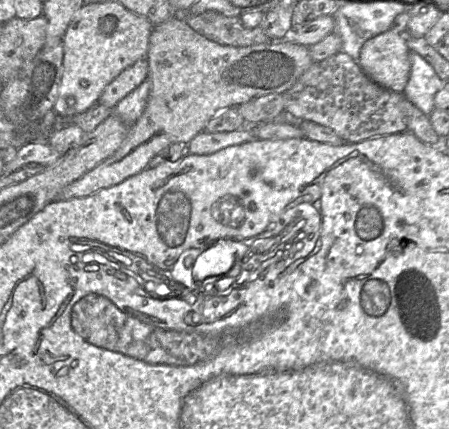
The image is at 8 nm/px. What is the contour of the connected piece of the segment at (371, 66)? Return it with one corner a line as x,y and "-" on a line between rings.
389,29
370,38
361,47
357,62
373,82
403,93
411,71
407,34

